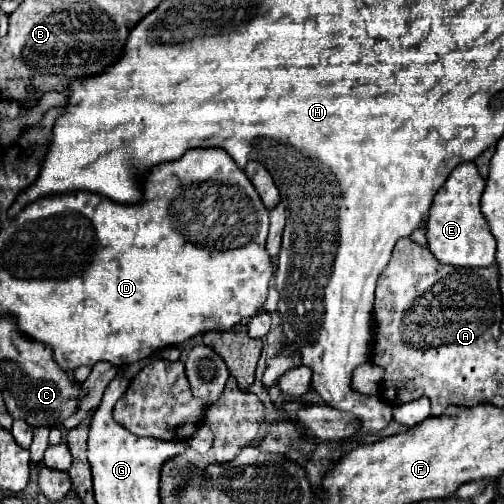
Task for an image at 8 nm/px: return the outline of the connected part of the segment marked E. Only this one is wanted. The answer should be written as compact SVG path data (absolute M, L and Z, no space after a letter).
M473 162L459 164L447 178L447 184L435 194L431 212L425 224L427 246L441 264L481 268L495 264L495 238L489 232L487 220L481 212L481 194L485 180Z

